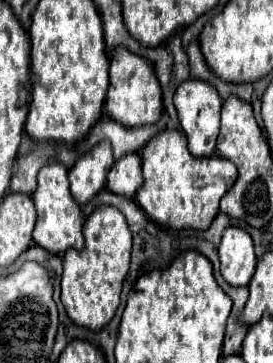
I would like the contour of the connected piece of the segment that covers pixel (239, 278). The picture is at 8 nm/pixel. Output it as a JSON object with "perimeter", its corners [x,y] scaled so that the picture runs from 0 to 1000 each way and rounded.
{"perimeter":[[[832,625],[802,669],[802,713],[810,758],[839,785],[912,785],[941,725],[919,647],[875,625]]]}

